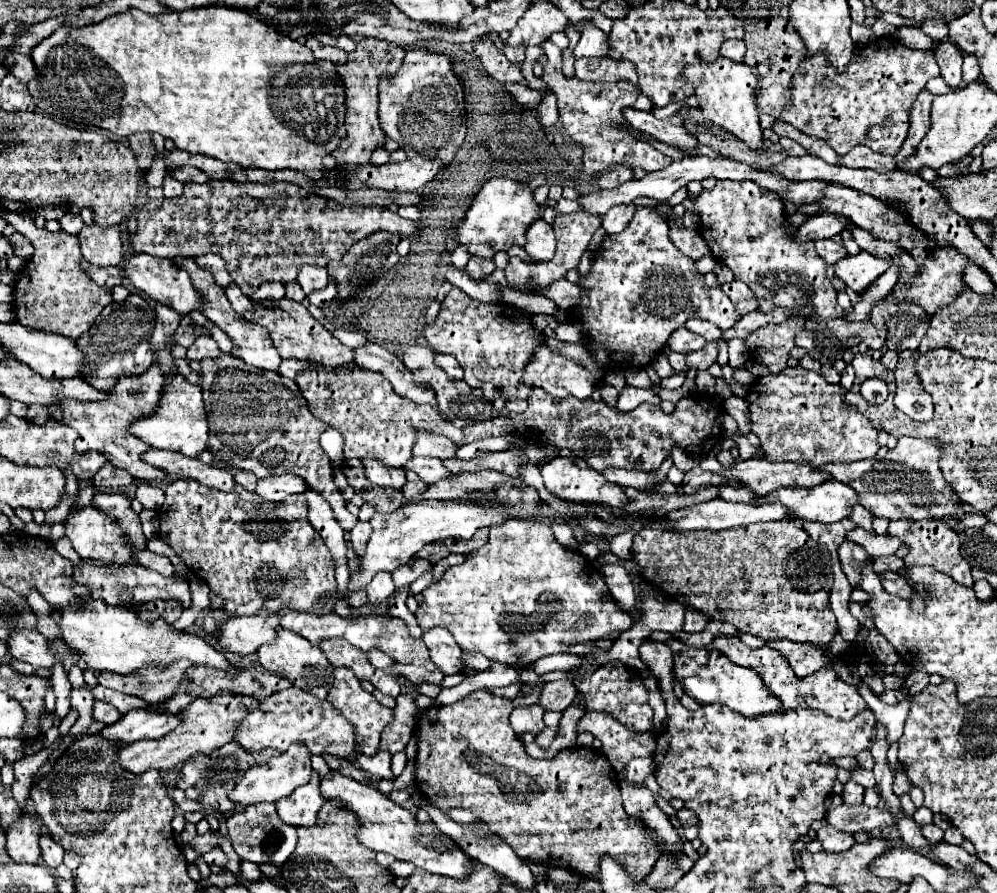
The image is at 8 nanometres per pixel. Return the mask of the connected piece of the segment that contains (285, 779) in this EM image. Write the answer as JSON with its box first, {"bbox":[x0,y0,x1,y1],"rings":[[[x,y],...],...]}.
{"bbox":[230,745,312,809],"rings":[[[292,745],[288,751],[284,751],[278,757],[272,757],[270,761],[266,761],[264,765],[258,763],[254,767],[250,767],[244,777],[236,783],[236,787],[230,791],[230,801],[234,803],[234,809],[244,809],[250,807],[254,803],[262,803],[262,801],[278,801],[286,795],[290,795],[296,787],[304,785],[310,779],[312,767],[310,767],[310,751],[304,745]]]}

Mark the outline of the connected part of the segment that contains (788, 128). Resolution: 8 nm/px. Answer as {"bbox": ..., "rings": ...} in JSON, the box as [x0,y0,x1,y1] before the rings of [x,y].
{"bbox":[772,119,810,145],"rings":[[[776,119],[774,121],[774,125],[772,125],[772,129],[780,135],[780,137],[788,137],[788,139],[794,139],[794,141],[798,141],[800,145],[810,145],[810,137],[808,135],[804,135],[804,133],[800,133],[798,129],[794,129],[792,125],[788,125],[788,123],[784,123],[782,119]]]}

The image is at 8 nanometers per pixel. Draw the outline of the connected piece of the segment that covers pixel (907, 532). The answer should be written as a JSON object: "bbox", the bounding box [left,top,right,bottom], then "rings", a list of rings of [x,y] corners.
{"bbox":[888,519,974,587],"rings":[[[900,519],[900,521],[890,521],[888,525],[888,533],[898,537],[902,543],[908,545],[908,555],[904,557],[904,567],[906,571],[910,567],[916,567],[916,565],[932,565],[936,571],[940,573],[946,573],[948,577],[952,577],[956,583],[964,585],[964,587],[972,587],[974,579],[970,575],[972,567],[968,565],[968,561],[962,557],[960,553],[960,539],[958,539],[958,533],[938,521],[938,519],[924,519],[924,521],[910,521],[910,519]]]}

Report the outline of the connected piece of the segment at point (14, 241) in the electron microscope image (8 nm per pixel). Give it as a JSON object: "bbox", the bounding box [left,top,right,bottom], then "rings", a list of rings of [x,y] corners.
{"bbox":[8,231,34,259],"rings":[[[16,231],[8,237],[8,241],[10,241],[12,249],[14,249],[14,255],[18,255],[18,257],[22,257],[22,259],[30,259],[30,255],[34,253],[34,247],[28,243],[28,239],[22,237],[22,235],[16,233]]]}

